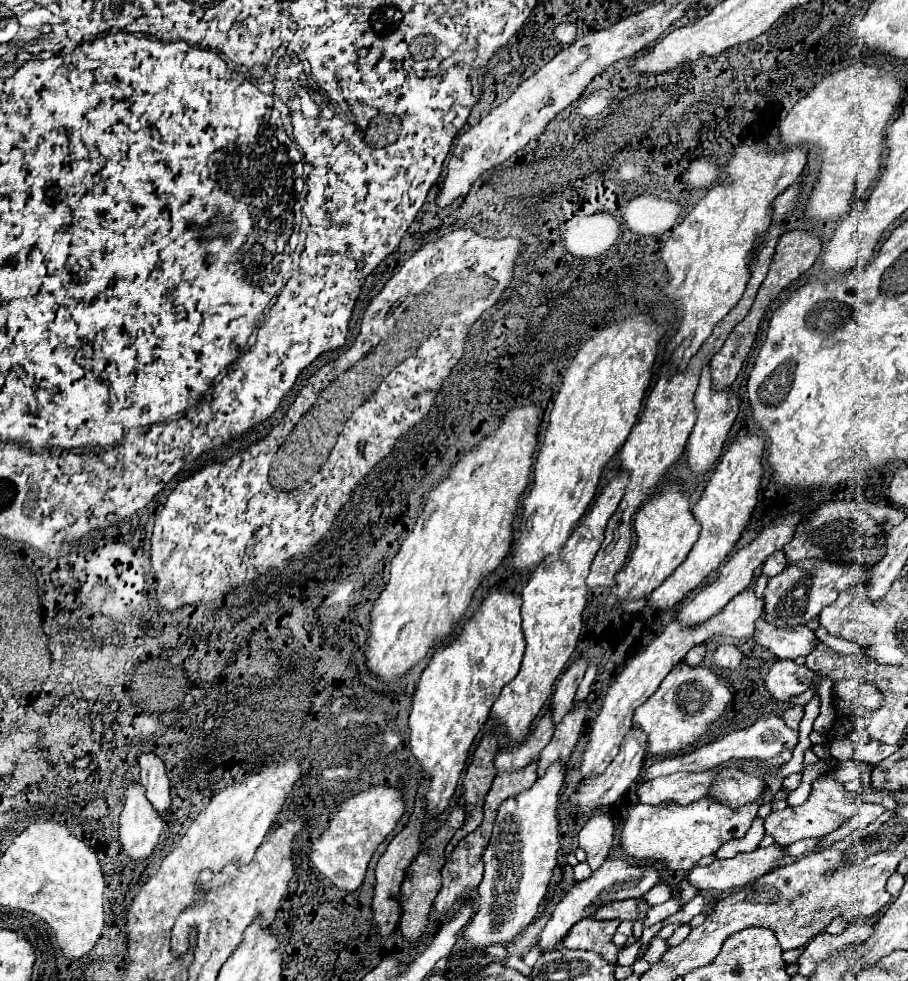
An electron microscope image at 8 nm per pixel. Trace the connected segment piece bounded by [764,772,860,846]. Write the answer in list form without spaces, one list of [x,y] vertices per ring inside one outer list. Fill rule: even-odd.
[[[826,772],[826,774],[820,774],[812,782],[810,798],[802,806],[786,808],[782,812],[768,814],[768,818],[764,820],[764,826],[766,826],[766,834],[770,834],[778,844],[788,846],[788,844],[794,844],[794,842],[804,840],[804,838],[822,838],[822,836],[830,834],[844,820],[858,814],[858,810],[860,810],[860,804],[856,802],[856,794],[846,792],[844,786],[830,772]]]

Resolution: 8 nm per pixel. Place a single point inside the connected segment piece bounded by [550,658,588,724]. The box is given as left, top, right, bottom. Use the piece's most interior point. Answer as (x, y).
(562, 700)

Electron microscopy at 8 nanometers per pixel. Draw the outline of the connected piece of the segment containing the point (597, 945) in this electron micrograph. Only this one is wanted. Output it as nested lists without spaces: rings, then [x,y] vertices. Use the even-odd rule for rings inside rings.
[[[584,918],[576,922],[574,928],[570,928],[568,936],[564,936],[562,944],[566,948],[576,948],[576,950],[594,950],[602,954],[604,960],[616,962],[618,952],[622,946],[616,946],[612,942],[612,936],[616,934],[620,920],[594,920],[594,918]],[[614,926],[614,928],[612,928]]]

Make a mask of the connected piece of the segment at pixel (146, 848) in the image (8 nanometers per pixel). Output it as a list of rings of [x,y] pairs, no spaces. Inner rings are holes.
[[[132,782],[126,788],[124,808],[122,808],[122,814],[120,814],[120,842],[122,842],[122,848],[126,850],[126,854],[132,860],[136,860],[136,862],[144,860],[146,856],[152,854],[154,846],[158,844],[160,832],[162,832],[162,818],[160,818],[160,814],[152,808],[152,802],[146,798],[146,792],[144,792],[142,784]]]

